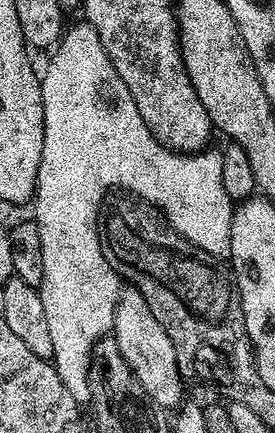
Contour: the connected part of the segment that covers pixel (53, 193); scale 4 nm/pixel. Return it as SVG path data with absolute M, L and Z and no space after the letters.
M86 23L79 24L74 26L73 29L72 26L65 28L58 44L51 50L50 56L52 58L49 59L44 73L42 69L42 76L40 77L42 107L44 108L44 138L42 139L42 159L40 160L38 179L36 180L34 220L38 231L41 233L42 262L45 268L39 287L40 298L42 299L42 307L46 307L46 323L50 327L50 340L54 342L54 351L50 360L58 371L58 379L62 379L62 383L66 383L66 391L70 391L70 395L74 395L77 406L84 407L92 400L90 379L88 378L92 348L100 342L101 337L111 330L114 311L116 310L116 300L119 299L122 288L121 282L114 279L112 267L104 257L104 246L100 240L98 214L105 204L104 196L111 189L120 189L116 191L123 191L125 194L139 200L147 201L150 205L155 205L160 210L164 220L177 233L182 234L190 244L202 251L206 251L212 257L221 259L227 258L230 251L230 223L232 222L232 214L234 212L234 202L226 195L226 187L222 187L222 155L220 152L215 148L212 150L212 147L208 147L198 153L178 153L166 148L158 139L154 139L150 127L146 127L142 115L138 115L138 107L134 103L130 91L122 83L120 76L114 71L114 67L106 55L106 47L102 47L102 39L98 39L98 31L94 31L94 27L90 27Z

